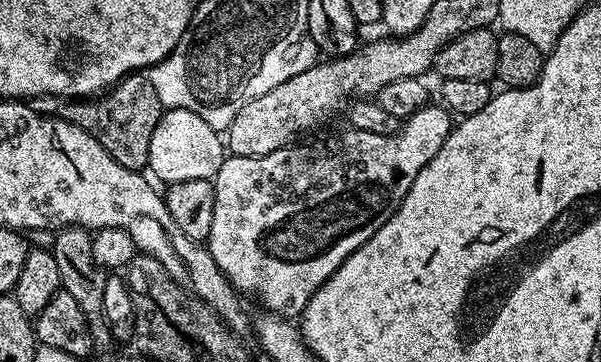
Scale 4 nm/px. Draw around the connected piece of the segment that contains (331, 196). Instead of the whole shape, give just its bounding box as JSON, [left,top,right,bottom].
[207,105,455,317]

